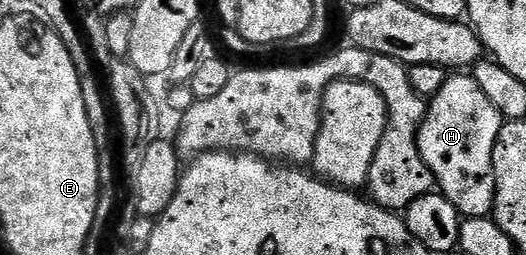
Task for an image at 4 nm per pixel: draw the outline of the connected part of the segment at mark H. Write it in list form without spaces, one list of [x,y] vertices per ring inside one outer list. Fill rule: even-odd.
[[[452,75],[427,102],[424,122],[416,134],[422,159],[436,177],[439,192],[465,218],[488,217],[496,204],[496,176],[492,166],[494,143],[500,134],[500,112],[486,99],[475,76]]]

